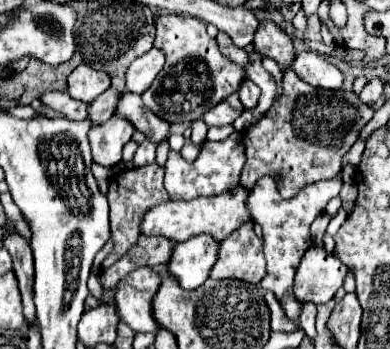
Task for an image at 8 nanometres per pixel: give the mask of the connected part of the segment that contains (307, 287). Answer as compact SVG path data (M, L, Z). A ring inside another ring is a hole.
M311 245L297 269L293 295L297 301L309 301L315 305L333 299L339 287L343 287L347 265L335 255L327 253L323 245Z

